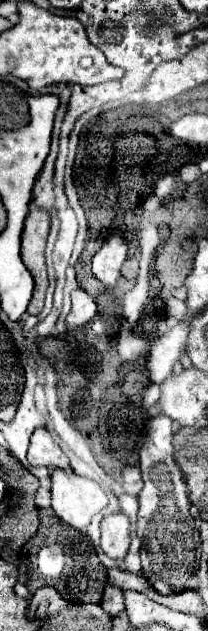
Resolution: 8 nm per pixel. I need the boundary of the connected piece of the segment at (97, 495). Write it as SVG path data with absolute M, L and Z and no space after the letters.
M63 469L51 473L51 497L55 515L77 531L85 531L91 517L107 507L107 495L99 483Z

